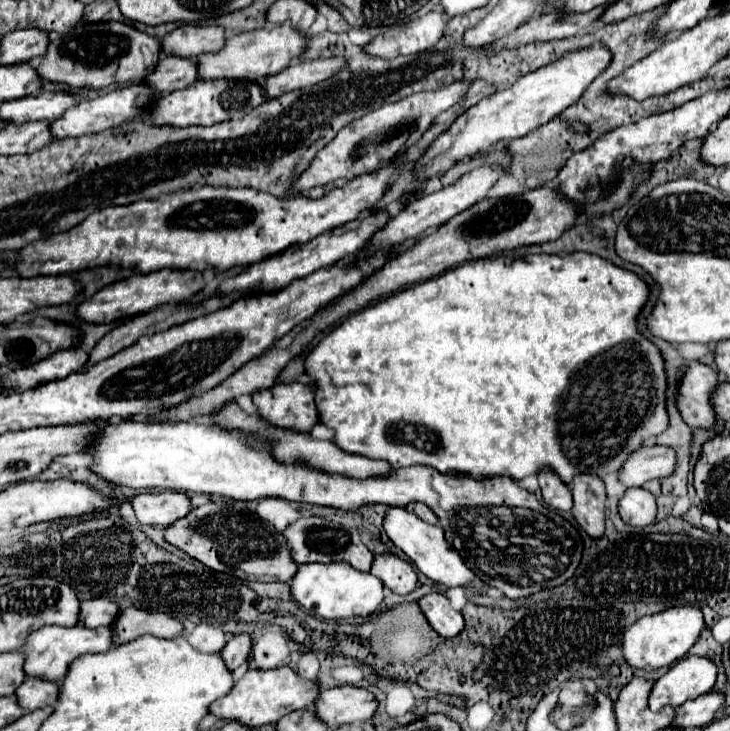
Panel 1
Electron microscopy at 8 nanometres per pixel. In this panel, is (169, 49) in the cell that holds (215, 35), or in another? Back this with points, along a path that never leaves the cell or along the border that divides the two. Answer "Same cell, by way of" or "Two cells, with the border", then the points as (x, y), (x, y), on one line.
Same cell, by way of (191, 44)

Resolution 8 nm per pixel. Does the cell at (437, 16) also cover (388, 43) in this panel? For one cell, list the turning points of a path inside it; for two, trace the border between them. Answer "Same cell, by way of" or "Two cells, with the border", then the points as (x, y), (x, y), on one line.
Same cell, by way of (388, 38)

